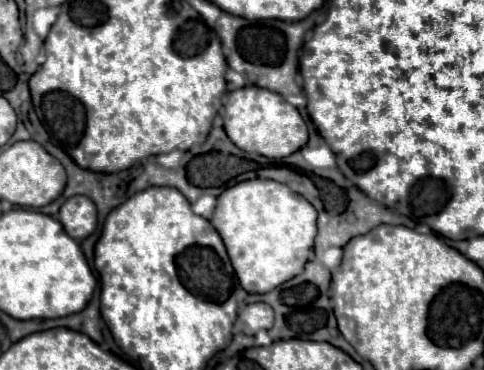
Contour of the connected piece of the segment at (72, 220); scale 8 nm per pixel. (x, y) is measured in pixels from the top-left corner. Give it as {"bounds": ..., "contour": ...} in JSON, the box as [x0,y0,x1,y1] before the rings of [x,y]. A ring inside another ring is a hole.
{"bounds":[58,196,96,240],"contour":[[[72,196],[60,206],[58,220],[68,236],[74,240],[84,240],[96,228],[96,206],[86,196]]]}

